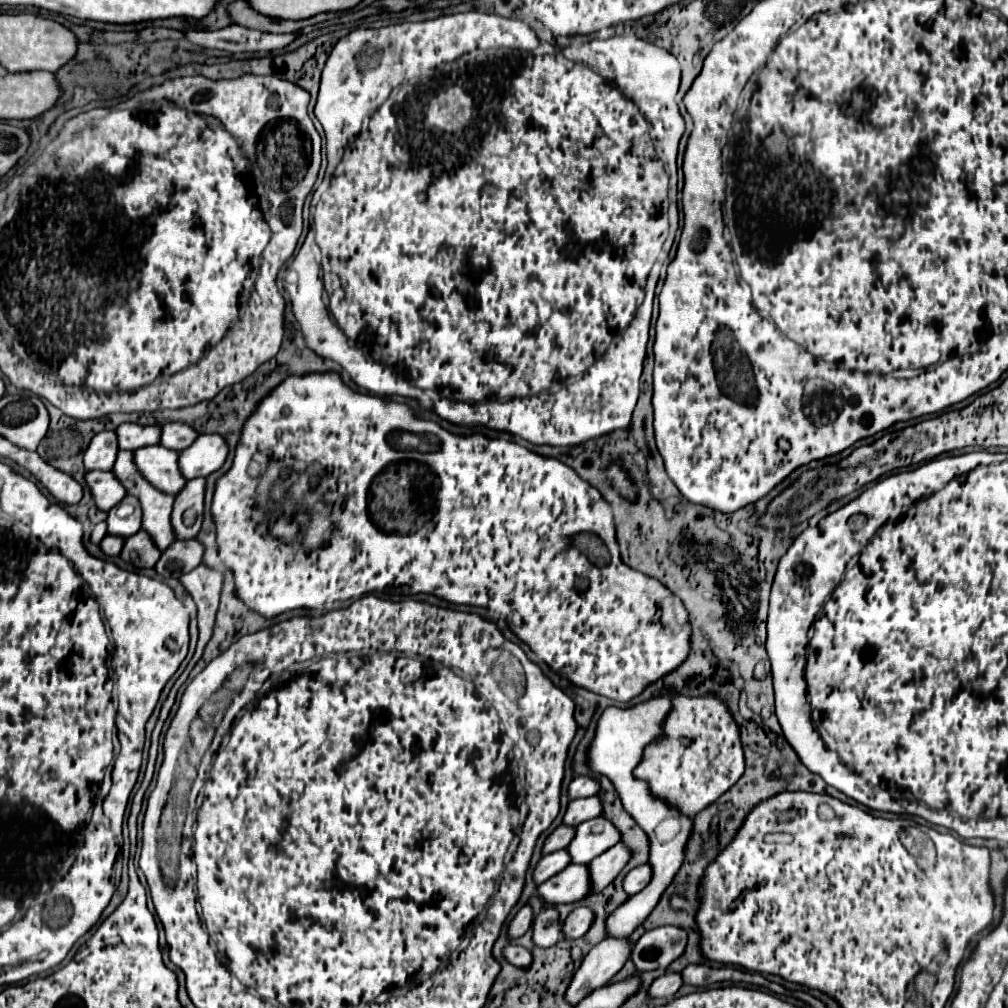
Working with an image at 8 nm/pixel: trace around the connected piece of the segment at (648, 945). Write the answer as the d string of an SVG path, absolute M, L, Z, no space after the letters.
M660 926L648 930L632 946L632 962L638 972L670 966L686 946L686 930L676 926Z

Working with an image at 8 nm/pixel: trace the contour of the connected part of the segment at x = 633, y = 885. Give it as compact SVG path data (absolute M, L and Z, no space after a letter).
M648 864L636 866L624 876L624 892L632 896L632 894L640 892L648 882L650 882L650 866Z

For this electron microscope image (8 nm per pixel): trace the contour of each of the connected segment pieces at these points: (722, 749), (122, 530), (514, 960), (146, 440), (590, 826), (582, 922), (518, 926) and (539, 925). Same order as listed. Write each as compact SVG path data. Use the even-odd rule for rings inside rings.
M662 688L658 694L668 696L672 710L662 722L662 736L654 738L644 748L642 760L634 770L634 778L646 780L650 794L664 800L680 814L696 816L732 784L736 784L744 772L740 726L734 722L728 704L716 692L686 696L676 688ZM680 738L688 738L690 744L684 746Z
M126 495L120 502L123 504L129 504L134 506L134 512L126 518L118 518L116 512L116 505L110 512L108 512L108 518L106 518L106 524L108 524L108 534L112 536L120 536L120 538L128 538L132 534L136 534L140 530L140 522L142 522L142 512L140 512L140 504L136 497Z
M508 944L508 946L502 950L502 954L504 954L504 960L506 960L506 962L510 962L512 966L518 966L518 968L526 968L526 966L532 962L532 954L530 954L526 948L522 948L522 946Z
M120 424L116 428L120 450L138 450L142 446L158 444L160 426L140 426L140 424Z
M602 816L576 826L576 836L568 844L572 864L588 864L608 848L620 842L620 832Z
M576 908L568 914L568 918L564 920L562 924L562 936L566 940L576 940L576 938L582 938L586 934L586 930L590 928L594 920L594 914L592 910L588 908Z
M524 906L518 910L518 914L512 918L512 922L508 924L508 938L520 938L532 924L532 908Z
M554 908L542 910L532 926L532 942L538 948L554 946L560 940L560 918Z

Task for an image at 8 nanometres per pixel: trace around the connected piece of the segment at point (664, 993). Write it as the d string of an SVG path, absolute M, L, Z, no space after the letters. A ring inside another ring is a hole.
M664 974L650 984L648 996L650 998L670 998L680 986L682 986L680 974Z

